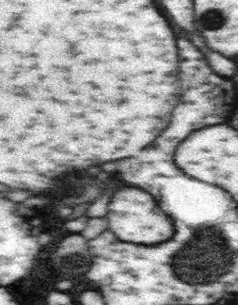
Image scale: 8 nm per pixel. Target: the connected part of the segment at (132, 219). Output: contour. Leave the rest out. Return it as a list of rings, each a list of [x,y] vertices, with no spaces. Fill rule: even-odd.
[[[122,186],[114,192],[110,204],[108,204],[108,214],[106,214],[108,222],[110,222],[110,230],[124,242],[138,242],[138,244],[154,244],[165,242],[172,238],[174,234],[174,226],[170,217],[161,210],[154,202],[154,198],[144,192],[143,188],[134,188],[134,186]]]

